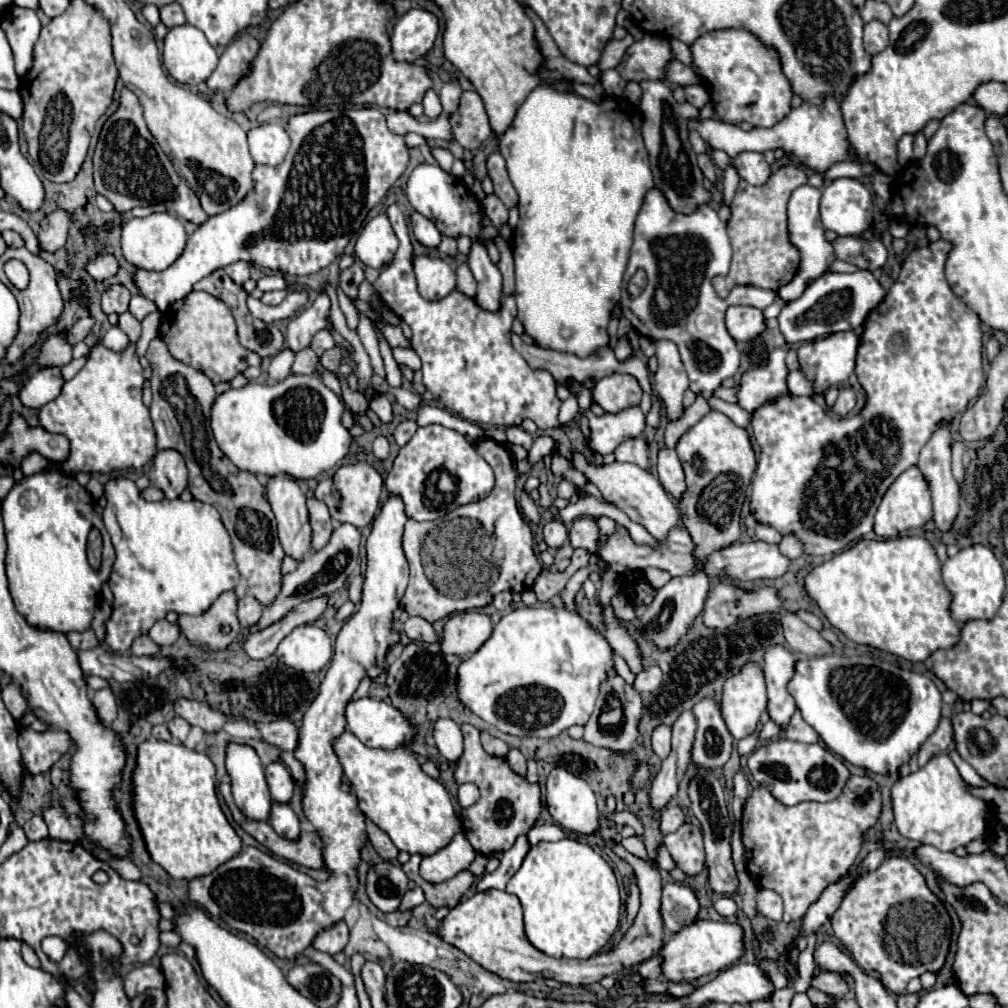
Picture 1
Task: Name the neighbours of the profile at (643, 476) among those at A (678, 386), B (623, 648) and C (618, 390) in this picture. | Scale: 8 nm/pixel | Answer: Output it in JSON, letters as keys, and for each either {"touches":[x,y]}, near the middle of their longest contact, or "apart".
{"A":"apart","B":"apart","C":"apart"}

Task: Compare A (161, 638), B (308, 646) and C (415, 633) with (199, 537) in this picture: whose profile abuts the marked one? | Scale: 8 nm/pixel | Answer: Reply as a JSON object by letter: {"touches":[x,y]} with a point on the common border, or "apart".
{"A":{"touches":[153,624]},"B":"apart","C":"apart"}

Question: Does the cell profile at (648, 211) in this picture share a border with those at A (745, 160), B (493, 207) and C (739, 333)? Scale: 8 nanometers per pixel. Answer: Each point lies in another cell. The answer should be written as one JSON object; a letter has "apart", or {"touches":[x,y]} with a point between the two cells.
{"A":"apart","B":"apart","C":{"touches":[726,327]}}

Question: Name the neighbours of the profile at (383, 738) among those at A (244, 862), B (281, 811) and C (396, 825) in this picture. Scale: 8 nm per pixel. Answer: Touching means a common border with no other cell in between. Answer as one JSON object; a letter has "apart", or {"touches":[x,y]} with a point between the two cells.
{"A":{"touches":[345,714]},"B":"apart","C":{"touches":[374,747]}}

